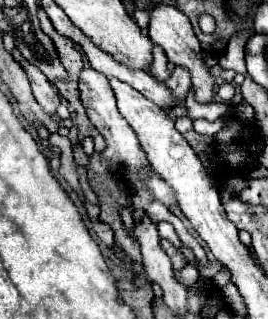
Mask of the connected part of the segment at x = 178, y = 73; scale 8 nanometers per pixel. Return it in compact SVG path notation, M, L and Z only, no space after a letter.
M176 66L170 76L170 82L166 82L166 84L172 86L172 92L176 92L176 96L180 96L180 100L184 100L186 92L190 88L190 72L186 68Z

